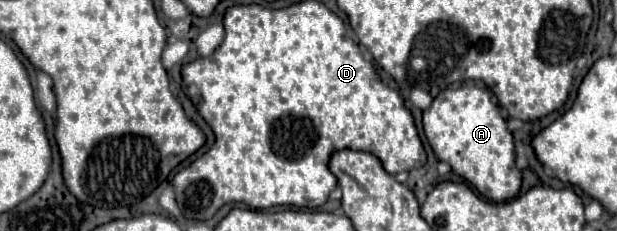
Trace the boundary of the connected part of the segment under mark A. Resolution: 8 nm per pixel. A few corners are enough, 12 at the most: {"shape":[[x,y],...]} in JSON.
{"shape":[[441,91],[423,111],[439,161],[485,199],[521,189],[489,91]]}

